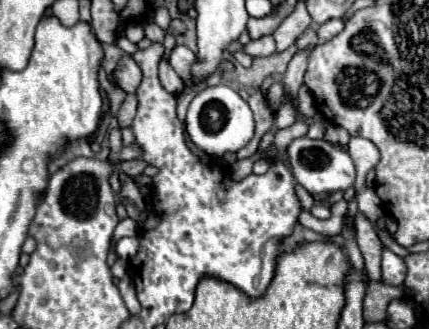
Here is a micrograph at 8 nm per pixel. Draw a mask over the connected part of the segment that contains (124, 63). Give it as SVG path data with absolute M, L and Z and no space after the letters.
M121 53L117 65L115 65L115 71L113 71L113 81L119 89L123 89L125 93L135 93L135 89L139 87L141 83L141 69L139 65L133 61L133 55L129 53Z

